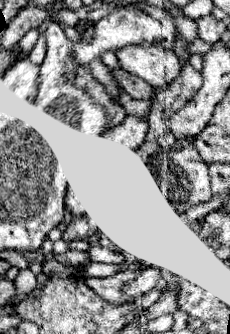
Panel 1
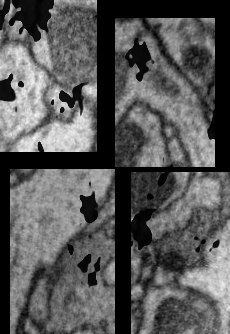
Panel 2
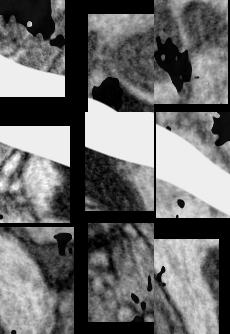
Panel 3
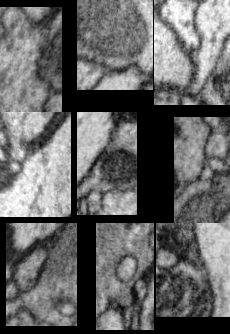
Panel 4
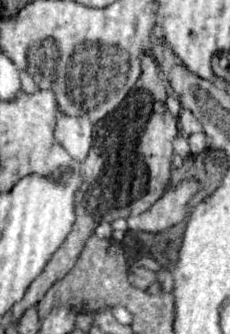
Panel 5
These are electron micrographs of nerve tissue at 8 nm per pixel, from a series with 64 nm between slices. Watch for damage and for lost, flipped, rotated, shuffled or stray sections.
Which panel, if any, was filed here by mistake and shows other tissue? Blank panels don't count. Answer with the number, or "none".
1

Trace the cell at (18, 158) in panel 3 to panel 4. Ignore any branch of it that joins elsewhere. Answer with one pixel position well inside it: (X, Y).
(217, 146)

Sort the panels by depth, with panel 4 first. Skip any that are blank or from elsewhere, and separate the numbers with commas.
4, 2, 3, 5

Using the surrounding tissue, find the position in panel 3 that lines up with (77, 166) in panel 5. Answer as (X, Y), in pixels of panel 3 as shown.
(147, 174)

